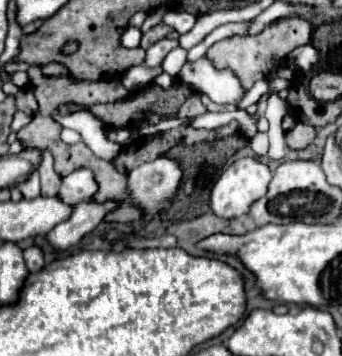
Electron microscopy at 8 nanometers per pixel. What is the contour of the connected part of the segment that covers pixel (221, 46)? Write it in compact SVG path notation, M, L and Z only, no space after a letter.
M283 18L283 20L267 24L255 36L231 36L221 42L215 42L209 48L207 58L213 62L217 70L225 70L225 68L231 70L241 80L243 90L249 90L257 80L269 76L269 72L273 70L275 58L285 58L293 48L307 44L311 40L311 34L313 34L311 22L303 18Z

